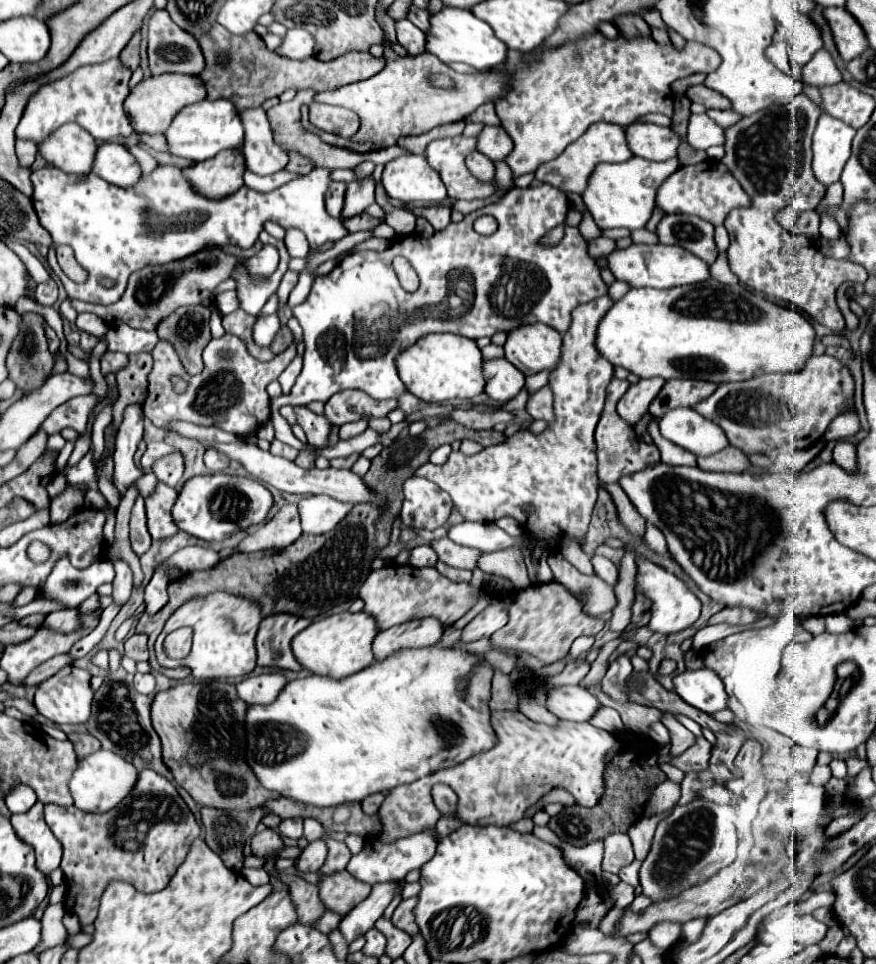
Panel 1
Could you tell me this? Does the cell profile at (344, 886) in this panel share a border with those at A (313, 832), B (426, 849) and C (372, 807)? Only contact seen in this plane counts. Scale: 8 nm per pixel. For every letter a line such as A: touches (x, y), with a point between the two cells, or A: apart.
A: apart
B: touches (357, 879)
C: apart

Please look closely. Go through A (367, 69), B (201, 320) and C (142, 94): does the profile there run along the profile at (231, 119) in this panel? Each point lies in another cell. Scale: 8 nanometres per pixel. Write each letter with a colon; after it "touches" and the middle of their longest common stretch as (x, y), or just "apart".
A: touches (226, 99)
B: apart
C: touches (179, 111)

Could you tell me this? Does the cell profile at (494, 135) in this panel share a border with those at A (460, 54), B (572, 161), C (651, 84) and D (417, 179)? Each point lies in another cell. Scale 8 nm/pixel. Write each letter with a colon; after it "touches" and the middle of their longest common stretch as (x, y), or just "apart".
A: apart
B: apart
C: touches (510, 139)
D: apart

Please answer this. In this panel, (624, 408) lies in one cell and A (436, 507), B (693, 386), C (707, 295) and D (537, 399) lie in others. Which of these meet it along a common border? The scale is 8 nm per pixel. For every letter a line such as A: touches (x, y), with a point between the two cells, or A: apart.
A: apart
B: touches (656, 395)
C: touches (654, 377)
D: apart

